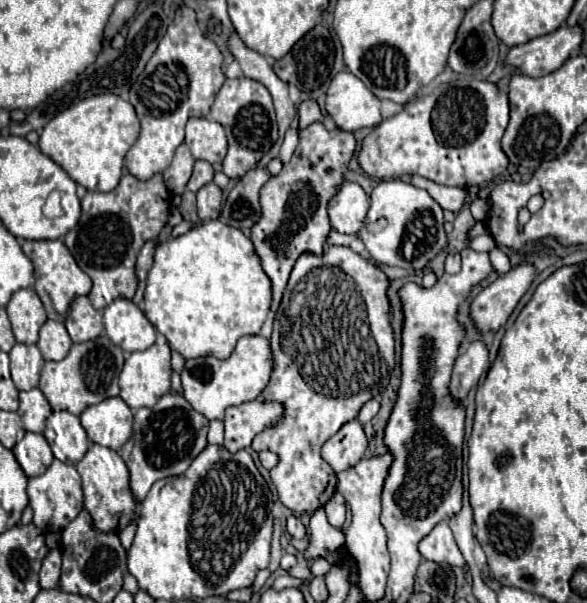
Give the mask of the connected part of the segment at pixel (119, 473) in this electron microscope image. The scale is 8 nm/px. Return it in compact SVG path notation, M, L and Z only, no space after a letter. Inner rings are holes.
M92 443L82 461L76 463L76 469L82 477L84 507L90 511L94 527L98 531L122 531L128 525L128 521L136 517L136 499L128 485L128 467L124 459L116 451Z

